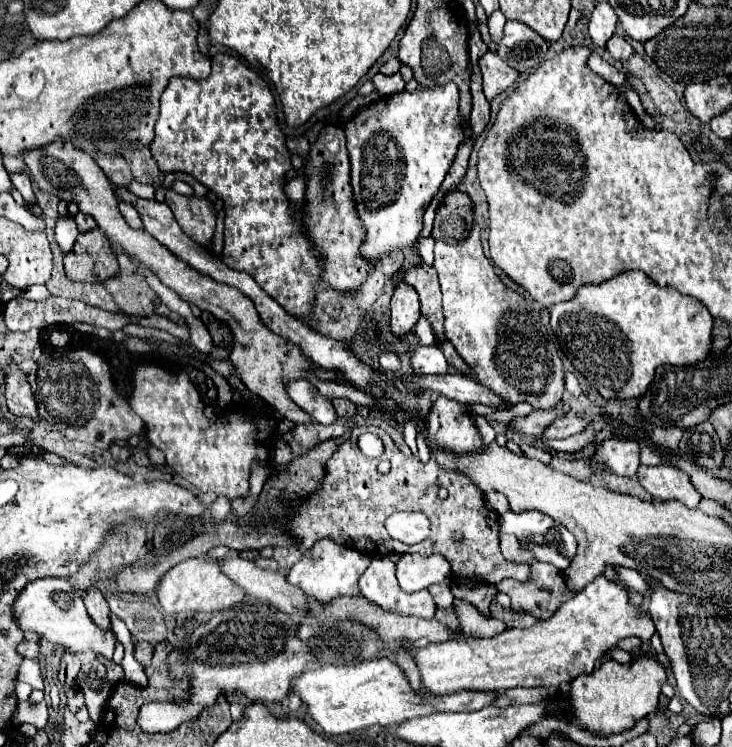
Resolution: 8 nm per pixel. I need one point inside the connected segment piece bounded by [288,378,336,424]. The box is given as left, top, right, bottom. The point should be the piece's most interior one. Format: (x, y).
(303, 392)

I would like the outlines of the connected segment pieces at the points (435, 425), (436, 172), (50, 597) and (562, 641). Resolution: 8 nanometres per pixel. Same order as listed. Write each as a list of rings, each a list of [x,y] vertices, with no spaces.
[[[438,396],[428,414],[428,440],[452,450],[454,454],[470,454],[482,446],[476,424],[472,424],[468,404]]]
[[[444,84],[436,88],[418,86],[414,92],[398,92],[394,96],[382,96],[382,100],[370,104],[350,122],[344,124],[346,146],[352,162],[352,188],[356,198],[356,210],[366,226],[366,240],[362,252],[368,262],[376,262],[382,252],[396,248],[412,248],[422,232],[422,216],[446,172],[450,170],[460,142],[466,138],[464,130],[468,120],[458,114],[458,88],[456,84]]]
[[[40,578],[36,582],[30,582],[20,596],[16,598],[14,604],[14,614],[18,624],[22,626],[22,630],[32,630],[36,632],[40,638],[46,638],[50,642],[56,642],[60,646],[64,646],[68,652],[86,652],[92,650],[96,654],[106,656],[108,660],[114,654],[116,648],[116,634],[112,628],[102,630],[100,626],[96,626],[92,622],[92,618],[88,616],[82,598],[74,592],[72,584],[66,578]]]
[[[598,576],[572,600],[562,604],[552,618],[530,628],[508,628],[492,638],[468,638],[458,634],[456,640],[410,650],[410,656],[420,670],[422,684],[438,696],[462,688],[500,692],[516,686],[556,688],[580,674],[590,674],[594,662],[600,660],[606,650],[614,648],[618,640],[636,636],[642,642],[648,642],[654,630],[652,618],[634,612],[628,604],[622,586]]]

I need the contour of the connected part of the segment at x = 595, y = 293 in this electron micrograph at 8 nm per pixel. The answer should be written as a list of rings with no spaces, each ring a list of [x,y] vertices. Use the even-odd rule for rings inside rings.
[[[622,272],[608,282],[584,284],[576,290],[576,296],[568,302],[560,302],[550,310],[550,324],[558,336],[564,354],[574,368],[590,380],[590,384],[602,394],[602,398],[640,398],[648,384],[654,380],[654,370],[664,364],[688,366],[704,360],[710,354],[712,324],[710,312],[690,296],[682,296],[674,288],[656,286],[644,272]]]

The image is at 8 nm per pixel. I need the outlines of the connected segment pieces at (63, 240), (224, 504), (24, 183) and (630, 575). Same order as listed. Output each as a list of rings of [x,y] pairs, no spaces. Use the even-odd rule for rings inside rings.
[[[58,216],[58,220],[56,220],[56,230],[54,230],[54,232],[56,232],[56,242],[58,242],[58,246],[62,248],[64,254],[68,254],[68,252],[72,250],[72,244],[74,244],[76,236],[78,236],[78,228],[76,228],[74,218],[70,218],[70,216],[66,216],[66,218]]]
[[[220,496],[220,498],[216,500],[216,504],[214,504],[214,518],[216,518],[216,520],[222,520],[222,518],[226,518],[228,514],[230,514],[230,500],[224,498],[224,496]]]
[[[22,172],[10,174],[10,180],[12,180],[12,186],[24,196],[26,202],[30,202],[30,204],[36,202],[36,198],[34,198],[34,190],[32,190],[32,180],[30,180],[26,174],[22,174]]]
[[[616,566],[616,572],[618,572],[620,580],[622,580],[626,586],[638,590],[638,592],[644,596],[644,600],[648,600],[648,596],[650,596],[650,580],[648,580],[648,578],[644,578],[644,576],[642,576],[640,572],[636,572],[636,570],[622,568],[622,566]]]

